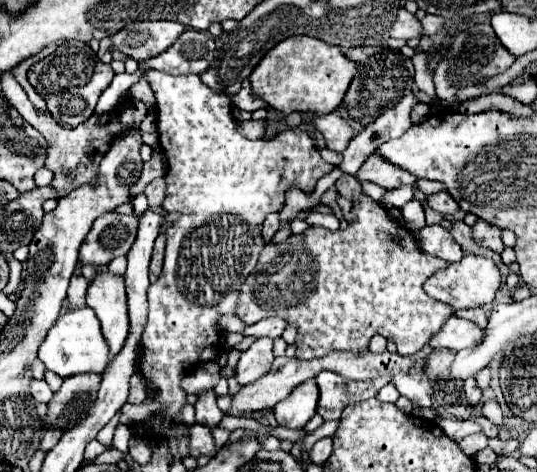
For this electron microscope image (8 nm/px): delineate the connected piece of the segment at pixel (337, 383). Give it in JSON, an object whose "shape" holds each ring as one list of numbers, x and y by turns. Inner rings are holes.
{"shape":[[321,371,315,381,319,385,317,413,323,419,339,419,345,407,374,397,381,387,391,382,391,377,386,375,368,381,355,381,333,371]]}

